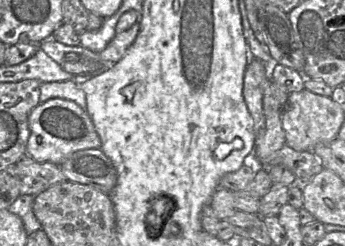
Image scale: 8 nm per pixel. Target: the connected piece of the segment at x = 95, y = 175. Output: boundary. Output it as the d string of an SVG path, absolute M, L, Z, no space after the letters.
M101 149L77 151L59 167L66 180L89 185L108 195L117 183L116 168Z

